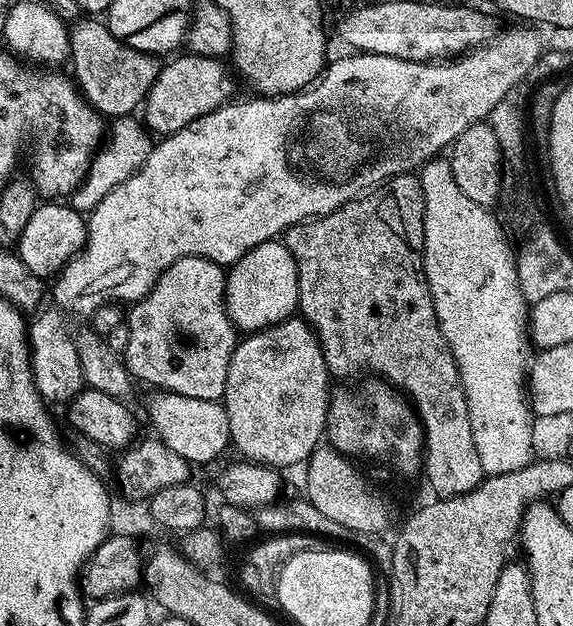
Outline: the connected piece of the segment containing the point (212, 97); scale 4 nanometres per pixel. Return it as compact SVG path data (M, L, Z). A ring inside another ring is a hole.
M181 53L173 57L161 67L151 90L144 101L142 116L145 125L160 136L175 134L186 124L198 120L198 116L206 116L214 112L233 97L231 69L219 58L207 58L197 54Z

